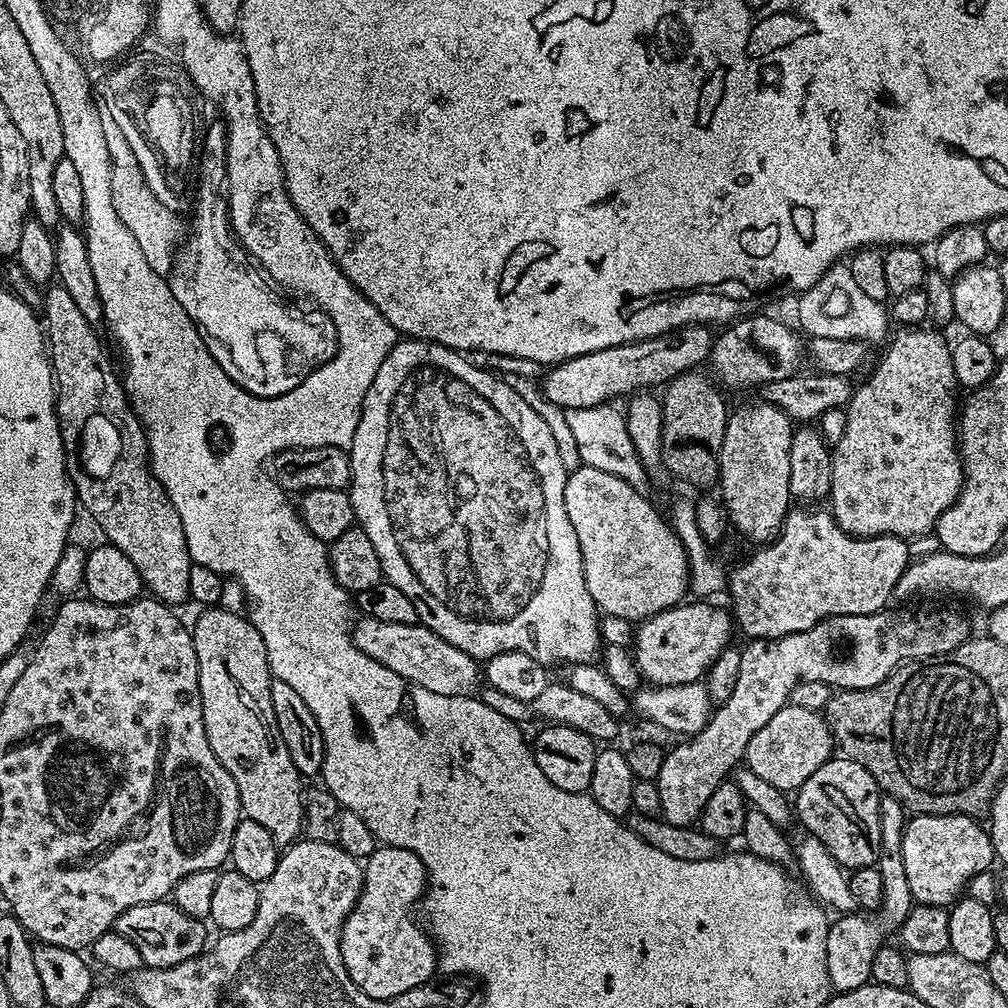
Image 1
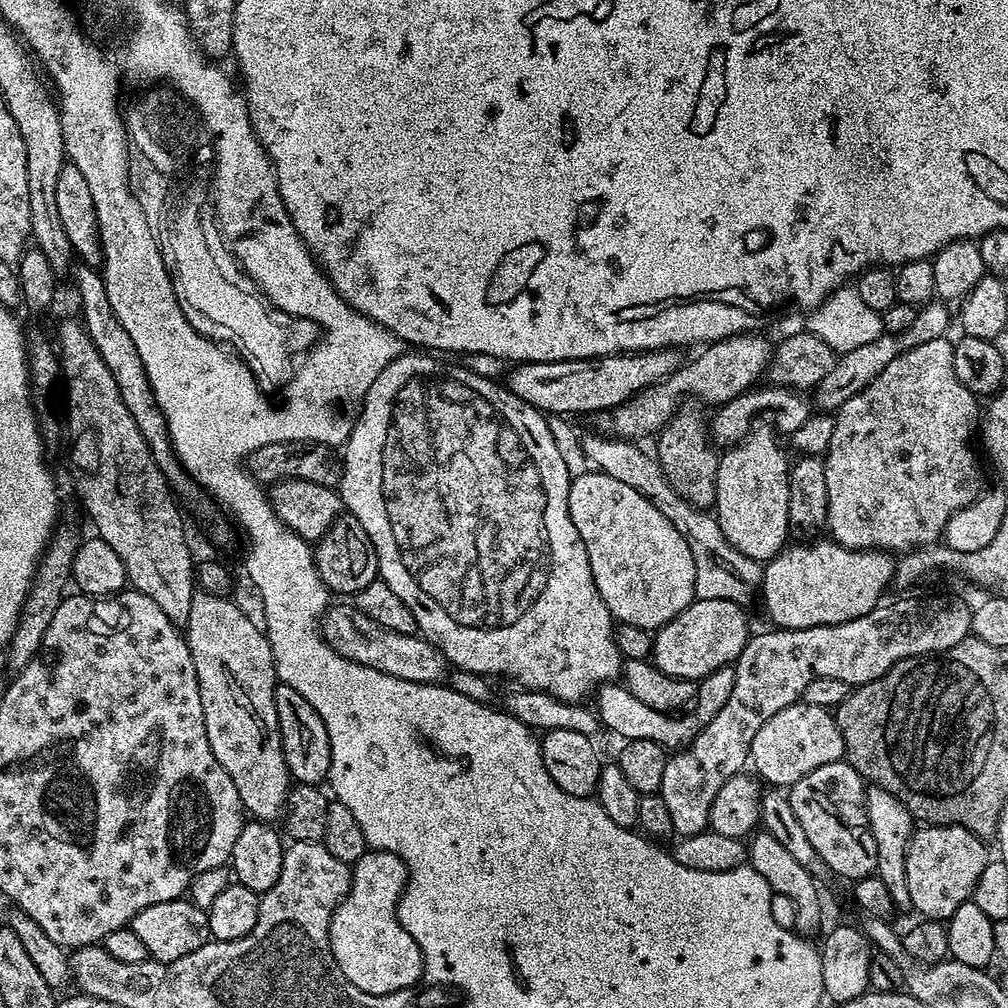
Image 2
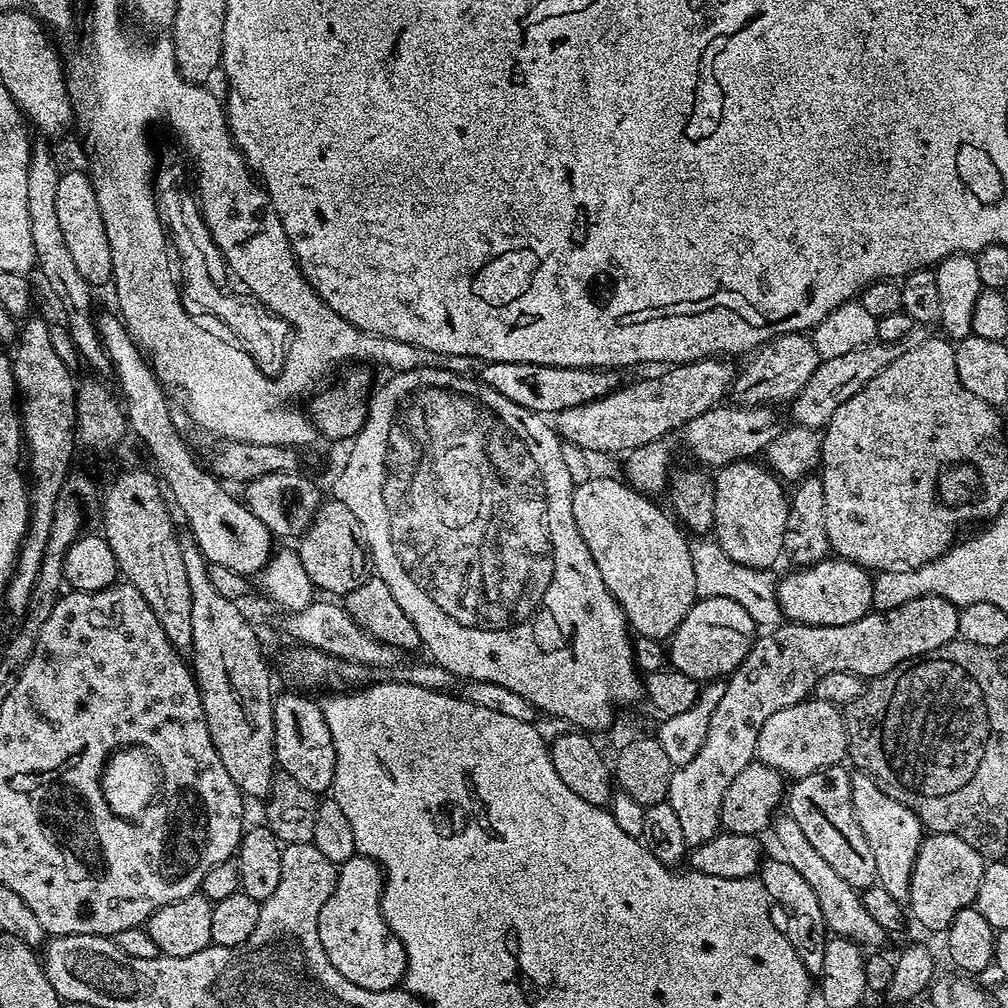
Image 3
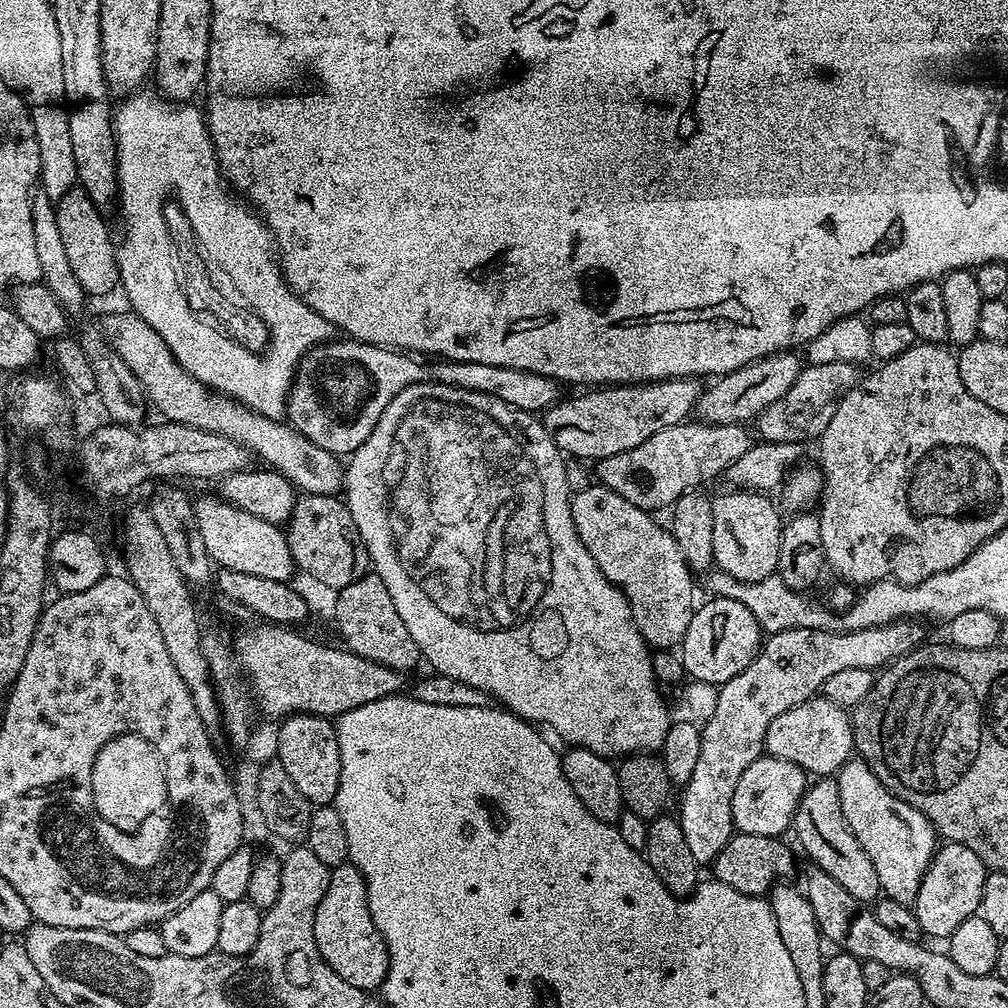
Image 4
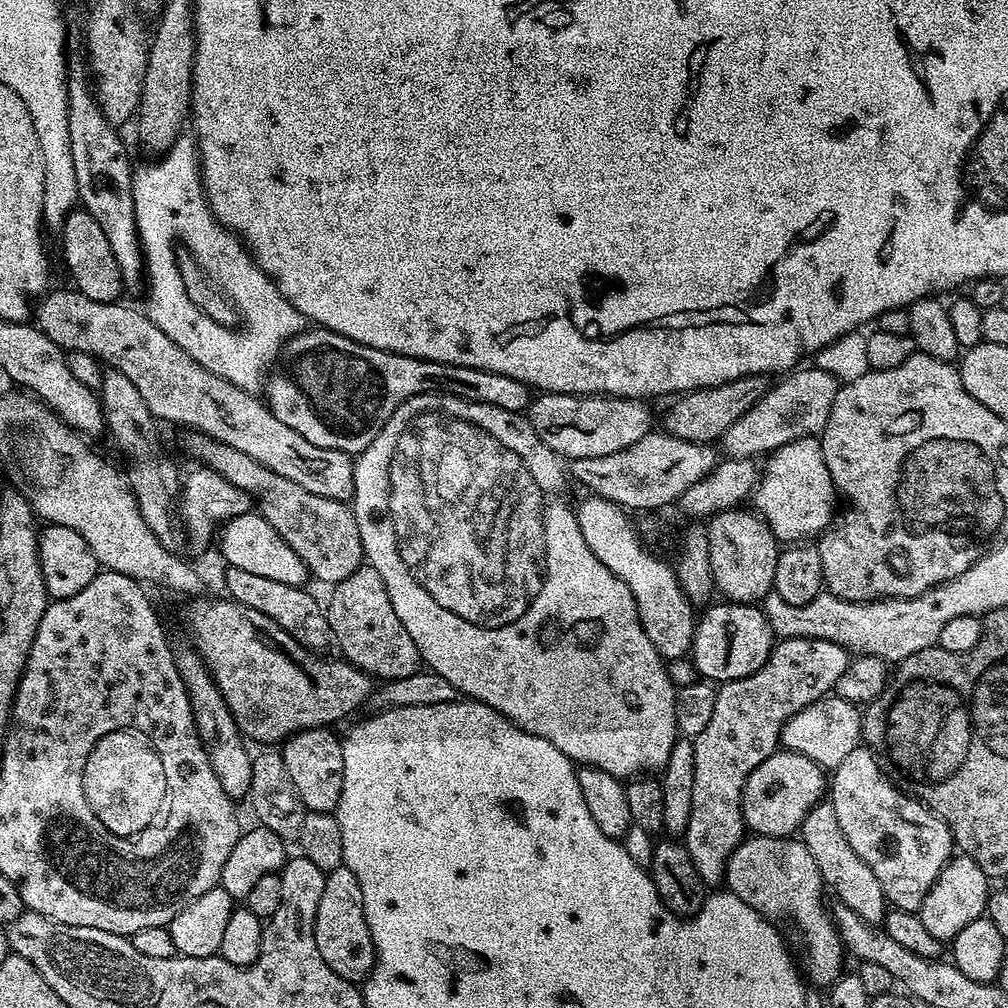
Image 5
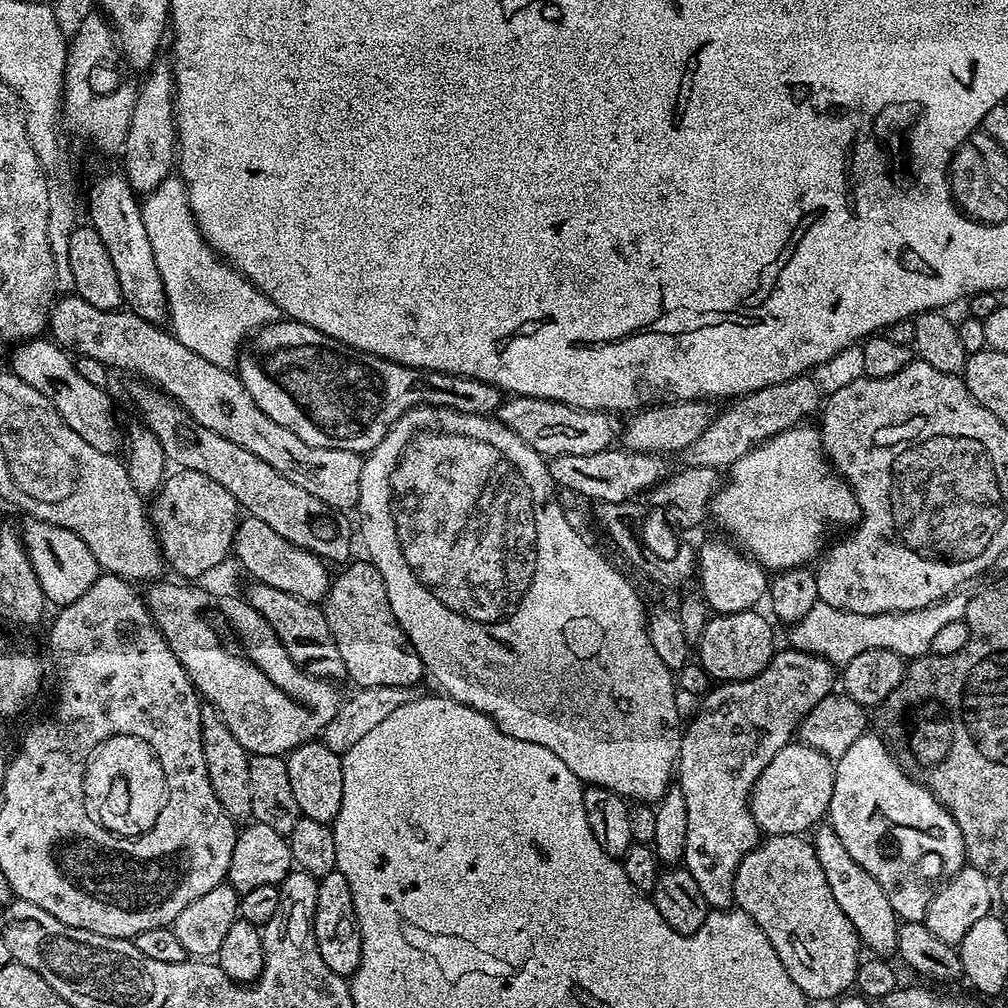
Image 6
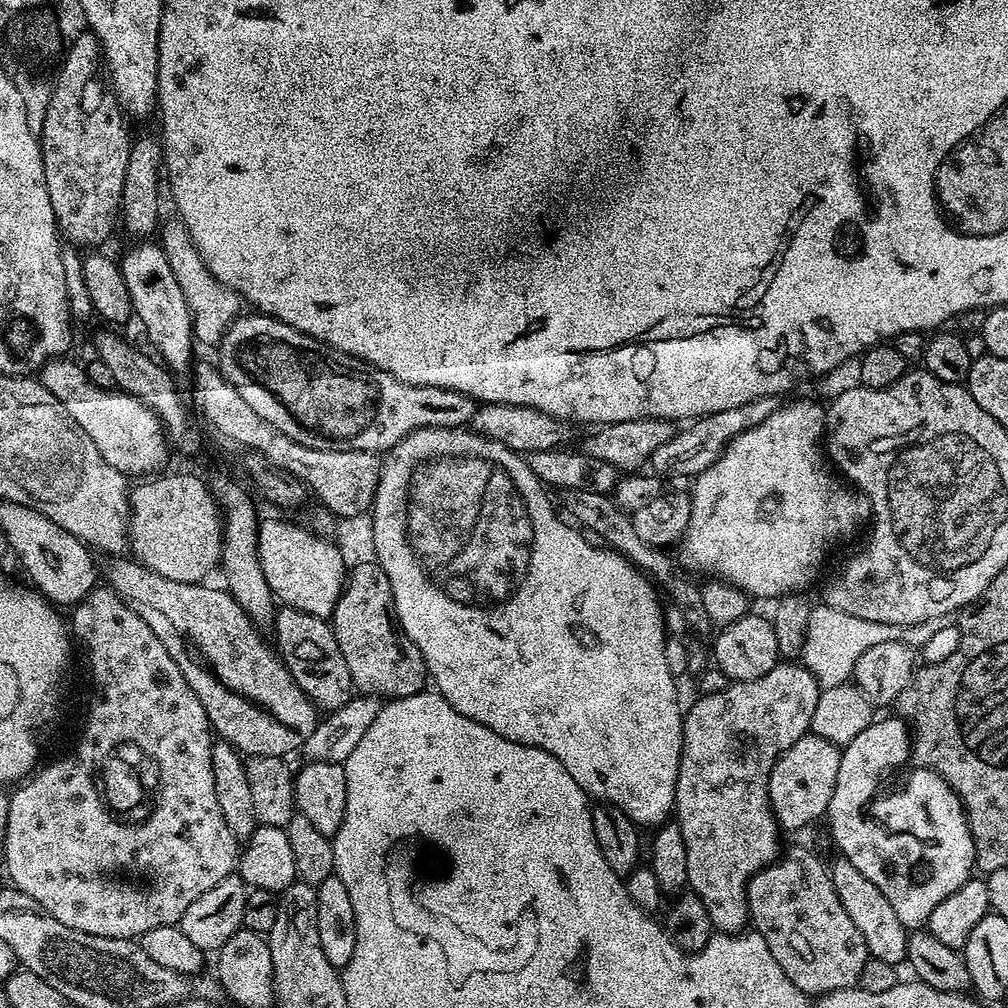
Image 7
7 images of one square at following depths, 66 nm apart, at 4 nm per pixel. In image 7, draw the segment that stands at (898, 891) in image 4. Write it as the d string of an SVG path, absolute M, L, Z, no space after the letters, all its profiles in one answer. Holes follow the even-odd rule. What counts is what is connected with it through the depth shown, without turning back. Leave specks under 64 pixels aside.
M899 718L891 719L877 719L870 726L866 726L866 730L862 730L862 734L858 734L858 738L854 738L849 744L843 745L840 753L840 765L838 766L838 782L834 782L834 794L830 798L826 821L828 820L829 826L832 827L833 842L840 847L839 855L845 860L854 862L854 867L861 874L866 874L866 878L870 878L870 882L874 882L874 886L878 886L878 890L882 890L882 894L886 894L886 902L890 902L890 906L894 906L894 914L898 914L898 918L904 925L912 930L920 930L927 925L930 914L934 914L934 906L938 906L938 902L950 898L950 894L954 894L954 890L958 890L958 886L962 886L967 880L973 879L974 869L976 868L976 847L959 796L937 772L931 772L928 768L917 767L915 769L916 773L897 792L887 792L884 789L884 775L891 768L896 768L899 764L904 764L907 760L910 760L909 725Z

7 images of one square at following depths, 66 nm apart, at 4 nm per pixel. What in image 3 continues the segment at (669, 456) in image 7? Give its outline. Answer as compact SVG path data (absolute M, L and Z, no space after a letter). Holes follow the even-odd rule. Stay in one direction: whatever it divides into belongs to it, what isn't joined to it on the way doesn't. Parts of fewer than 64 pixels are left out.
M914 326L910 334L906 334L898 342L886 342L885 344L873 342L858 350L850 350L850 354L842 354L839 358L821 360L818 370L814 370L814 375L810 377L810 382L806 382L806 386L802 386L800 393L790 402L791 423L801 428L823 430L830 422L830 418L834 418L834 410L838 410L838 406L842 406L846 398L858 394L858 390L862 390L862 386L870 382L870 378L882 374L882 370L886 370L890 362L898 362L902 354L910 354L910 350L922 346L922 342L929 339L930 332L927 327Z

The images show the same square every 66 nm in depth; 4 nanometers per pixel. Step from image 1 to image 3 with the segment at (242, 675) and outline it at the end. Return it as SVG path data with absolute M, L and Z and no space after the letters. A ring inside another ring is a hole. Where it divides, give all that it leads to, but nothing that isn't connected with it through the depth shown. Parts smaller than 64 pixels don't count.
M191 532L179 533L182 563L186 566L186 578L190 578L190 598L194 602L192 619L194 638L190 649L190 667L200 687L202 706L206 714L206 722L210 730L210 738L214 742L214 750L218 758L222 758L222 766L226 766L226 774L234 778L245 797L267 797L272 788L272 780L276 777L276 748L274 742L274 718L272 717L272 672L264 661L264 652L260 649L260 640L256 637L257 629L238 614L234 600L222 598L208 577L208 561L200 552L200 547L192 539Z

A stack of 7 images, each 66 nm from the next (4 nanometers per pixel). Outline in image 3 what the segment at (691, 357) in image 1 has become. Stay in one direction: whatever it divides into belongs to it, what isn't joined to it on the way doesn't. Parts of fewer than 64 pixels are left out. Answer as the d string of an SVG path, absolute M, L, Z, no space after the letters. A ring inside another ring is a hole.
M487 361L478 373L479 379L498 390L502 398L518 402L531 412L555 414L570 410L570 406L582 406L582 402L594 402L606 394L616 391L617 373L603 368L567 368L566 366L542 366L534 362L494 362Z

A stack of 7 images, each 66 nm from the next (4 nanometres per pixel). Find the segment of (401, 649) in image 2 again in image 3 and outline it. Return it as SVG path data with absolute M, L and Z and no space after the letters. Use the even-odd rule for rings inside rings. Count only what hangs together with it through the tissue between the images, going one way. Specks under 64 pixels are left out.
M314 600L303 610L289 613L282 622L283 632L303 647L318 649L319 652L328 653L340 660L383 668L391 667L397 661L396 650L364 634L364 631L350 618L343 605L332 600L325 601Z

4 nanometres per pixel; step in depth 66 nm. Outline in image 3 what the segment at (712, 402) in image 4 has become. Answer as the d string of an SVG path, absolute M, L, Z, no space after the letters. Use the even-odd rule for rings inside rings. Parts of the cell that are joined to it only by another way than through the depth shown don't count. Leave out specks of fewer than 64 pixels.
M791 332L785 336L776 336L767 344L760 345L758 351L744 369L735 373L730 389L730 400L733 405L742 408L777 406L791 402L794 397L810 382L814 370L820 365L820 355L814 350L811 335L803 332Z

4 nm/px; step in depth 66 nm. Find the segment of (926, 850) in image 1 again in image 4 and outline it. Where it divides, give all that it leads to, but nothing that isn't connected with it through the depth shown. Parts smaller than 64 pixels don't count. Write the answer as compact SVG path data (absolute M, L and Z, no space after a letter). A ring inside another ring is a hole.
M950 843L937 847L922 878L922 886L918 886L918 898L914 905L921 933L925 937L937 936L940 942L944 942L954 934L954 930L958 930L958 926L962 926L962 922L966 922L966 918L977 915L988 874L989 869L985 868L982 858L978 858L974 850Z

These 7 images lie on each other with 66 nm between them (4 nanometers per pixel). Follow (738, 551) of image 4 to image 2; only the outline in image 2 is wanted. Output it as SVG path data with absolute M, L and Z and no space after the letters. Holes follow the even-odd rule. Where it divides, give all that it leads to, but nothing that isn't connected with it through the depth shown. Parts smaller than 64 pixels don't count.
M757 426L745 440L739 440L731 445L726 454L719 457L717 466L717 494L714 505L714 515L726 542L734 546L746 558L767 562L779 556L789 543L788 532L788 499L790 498L790 486L788 485L788 470L790 462L784 458L784 452L780 449L777 433L768 426Z

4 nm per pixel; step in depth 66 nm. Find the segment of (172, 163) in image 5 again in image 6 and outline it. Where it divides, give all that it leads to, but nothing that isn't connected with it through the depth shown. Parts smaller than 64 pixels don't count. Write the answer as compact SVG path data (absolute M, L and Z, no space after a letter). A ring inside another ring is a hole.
M169 178L160 183L154 191L143 197L140 213L146 226L146 238L150 238L150 247L154 249L154 262L158 262L158 274L162 274L164 293L168 299L167 319L172 320L172 335L178 342L182 342L182 346L186 346L186 350L202 354L206 362L231 369L246 337L277 319L278 309L274 302L270 302L262 290L255 288L227 260L217 256L214 249L205 242L188 205L188 191L184 189L183 180Z

